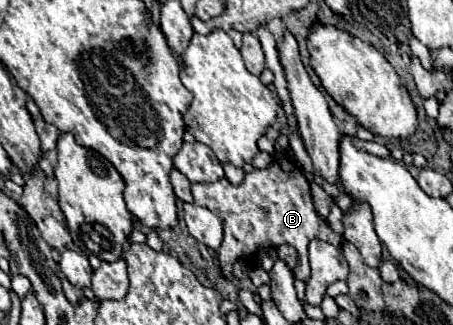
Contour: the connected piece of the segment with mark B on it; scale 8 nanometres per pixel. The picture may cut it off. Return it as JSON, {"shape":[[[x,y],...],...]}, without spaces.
{"shape":[[[279,134],[279,138],[275,140],[275,152],[277,156],[273,156],[273,162],[265,170],[253,170],[245,174],[245,180],[239,186],[233,186],[227,178],[209,184],[191,184],[195,204],[209,208],[223,220],[225,238],[217,254],[219,272],[227,280],[231,280],[233,276],[235,262],[253,262],[261,248],[277,248],[281,244],[291,244],[297,248],[298,253],[294,274],[297,279],[307,282],[311,274],[308,260],[309,242],[315,238],[333,242],[335,246],[341,246],[345,242],[343,236],[335,234],[317,214],[311,200],[309,184],[301,174],[297,162],[289,156],[289,138],[285,134]]]}

